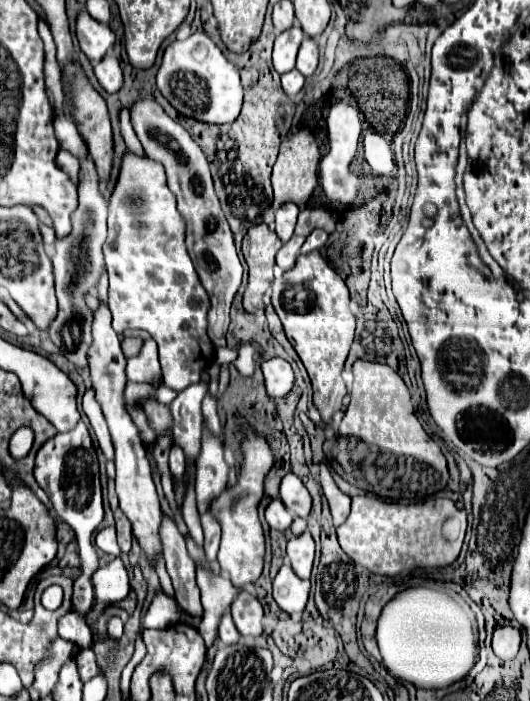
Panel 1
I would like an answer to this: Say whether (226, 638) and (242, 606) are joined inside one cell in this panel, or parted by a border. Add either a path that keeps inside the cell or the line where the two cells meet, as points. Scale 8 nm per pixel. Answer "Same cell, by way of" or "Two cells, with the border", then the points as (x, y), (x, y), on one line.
Two cells, with the border (230, 610), (235, 627), (237, 628), (237, 631), (239, 631), (242, 639)

